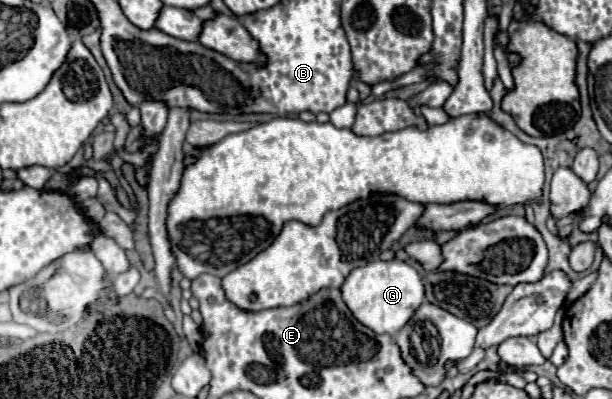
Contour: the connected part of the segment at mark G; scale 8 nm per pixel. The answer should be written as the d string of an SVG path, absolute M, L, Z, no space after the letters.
M371 261L365 267L353 269L341 287L343 301L353 317L375 333L395 335L417 311L425 299L421 275L405 261Z

